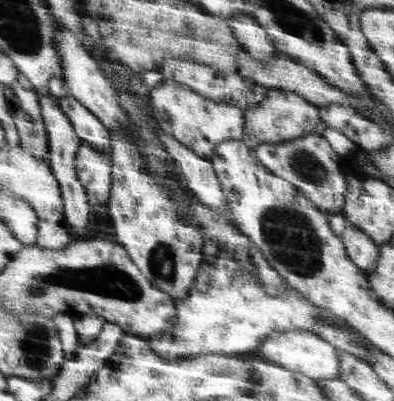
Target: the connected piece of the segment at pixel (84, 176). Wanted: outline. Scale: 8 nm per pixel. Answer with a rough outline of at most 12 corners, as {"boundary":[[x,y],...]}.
{"boundary":[[90,145],[75,159],[79,182],[96,202],[111,197],[112,155]]}

